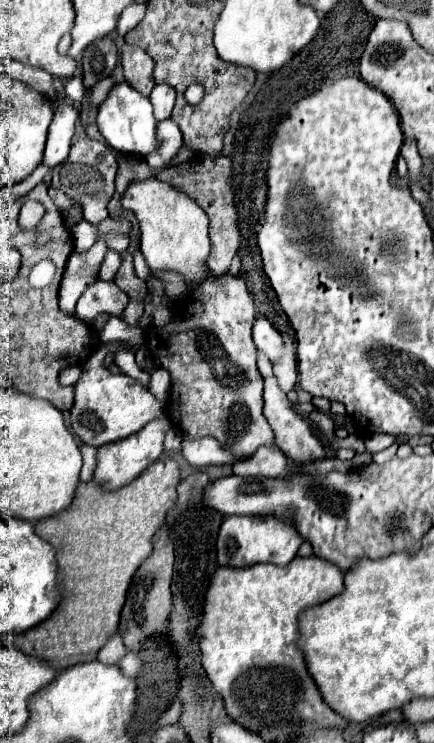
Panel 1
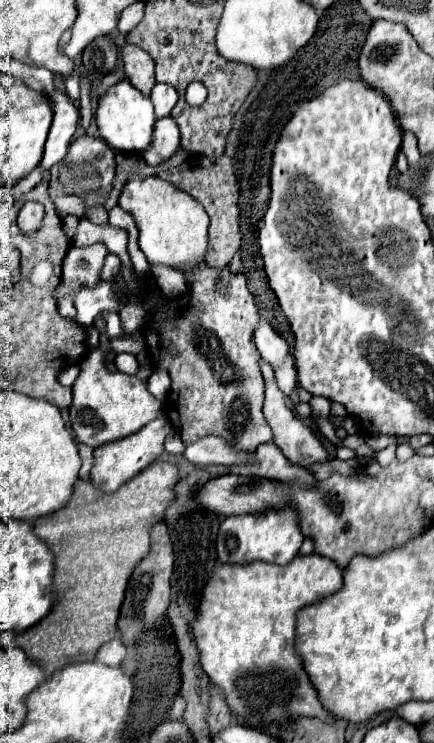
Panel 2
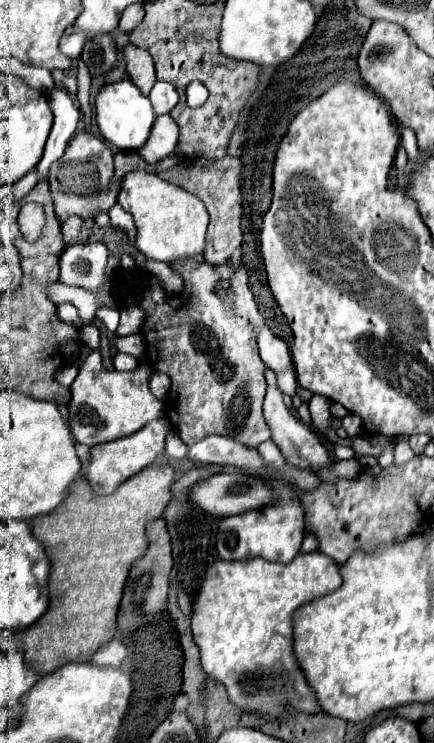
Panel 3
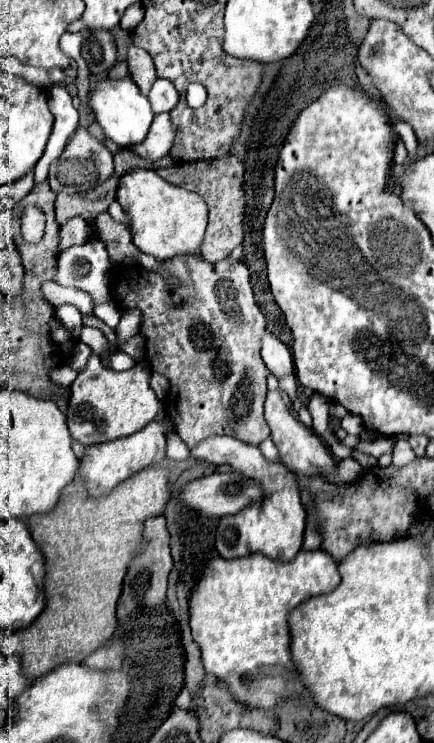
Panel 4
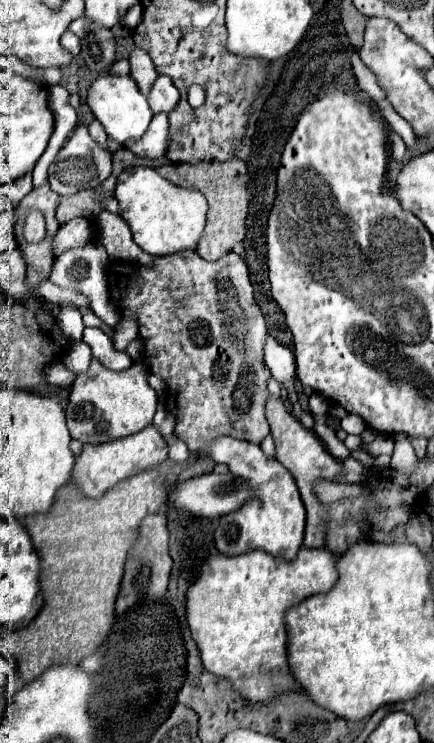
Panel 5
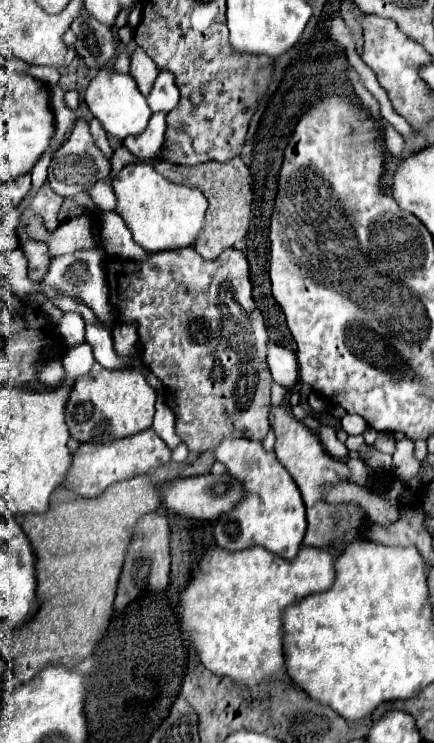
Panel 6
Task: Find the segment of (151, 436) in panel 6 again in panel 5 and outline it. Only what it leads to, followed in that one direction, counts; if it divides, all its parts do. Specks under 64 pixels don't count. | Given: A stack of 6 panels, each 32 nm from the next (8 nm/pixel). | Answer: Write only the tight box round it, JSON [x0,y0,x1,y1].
[72,424,168,498]

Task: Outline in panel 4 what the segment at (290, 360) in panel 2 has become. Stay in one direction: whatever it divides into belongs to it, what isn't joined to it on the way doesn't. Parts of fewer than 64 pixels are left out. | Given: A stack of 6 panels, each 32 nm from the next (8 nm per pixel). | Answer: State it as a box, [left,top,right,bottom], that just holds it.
[278,374,297,402]

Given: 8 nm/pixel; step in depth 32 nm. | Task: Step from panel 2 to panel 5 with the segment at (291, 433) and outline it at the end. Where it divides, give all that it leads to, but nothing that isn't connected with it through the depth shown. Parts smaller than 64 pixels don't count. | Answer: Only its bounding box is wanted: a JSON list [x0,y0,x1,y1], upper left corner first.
[266,396,342,548]

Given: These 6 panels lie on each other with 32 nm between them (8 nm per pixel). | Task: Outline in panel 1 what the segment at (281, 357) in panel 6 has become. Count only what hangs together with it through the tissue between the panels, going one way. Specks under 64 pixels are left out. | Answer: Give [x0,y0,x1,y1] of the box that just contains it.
[252,314,282,362]

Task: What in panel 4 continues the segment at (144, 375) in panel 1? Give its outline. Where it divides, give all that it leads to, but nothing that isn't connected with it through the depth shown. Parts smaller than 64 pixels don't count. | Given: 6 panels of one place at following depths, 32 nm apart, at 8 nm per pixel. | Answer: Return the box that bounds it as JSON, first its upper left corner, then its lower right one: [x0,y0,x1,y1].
[110,352,134,370]

